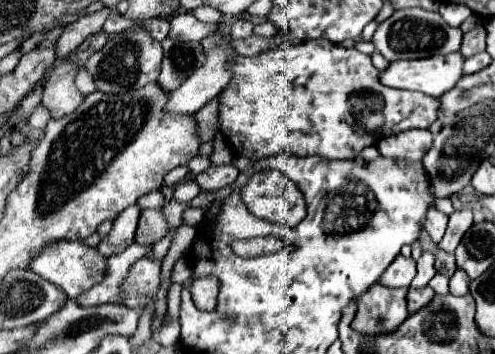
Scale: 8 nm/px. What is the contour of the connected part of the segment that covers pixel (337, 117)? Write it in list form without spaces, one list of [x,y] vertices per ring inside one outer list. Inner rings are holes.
[[[317,39],[317,41],[303,41],[299,45],[281,45],[279,49],[273,51],[265,51],[259,53],[255,57],[235,57],[235,61],[231,63],[231,71],[233,71],[233,79],[231,83],[225,87],[225,91],[221,93],[221,109],[219,109],[219,119],[221,119],[221,131],[227,139],[227,143],[231,145],[231,149],[237,155],[245,155],[249,159],[263,159],[263,157],[271,157],[271,155],[279,155],[279,153],[293,153],[297,157],[307,157],[307,155],[321,155],[325,159],[349,159],[355,157],[363,147],[369,147],[371,143],[375,143],[377,135],[387,135],[387,133],[399,133],[399,131],[407,131],[407,129],[427,129],[441,113],[441,103],[439,99],[433,99],[425,93],[415,93],[415,91],[401,91],[401,89],[391,89],[385,87],[377,81],[377,69],[371,63],[369,55],[363,55],[355,49],[345,49],[341,45],[333,45],[331,41],[325,39]]]

